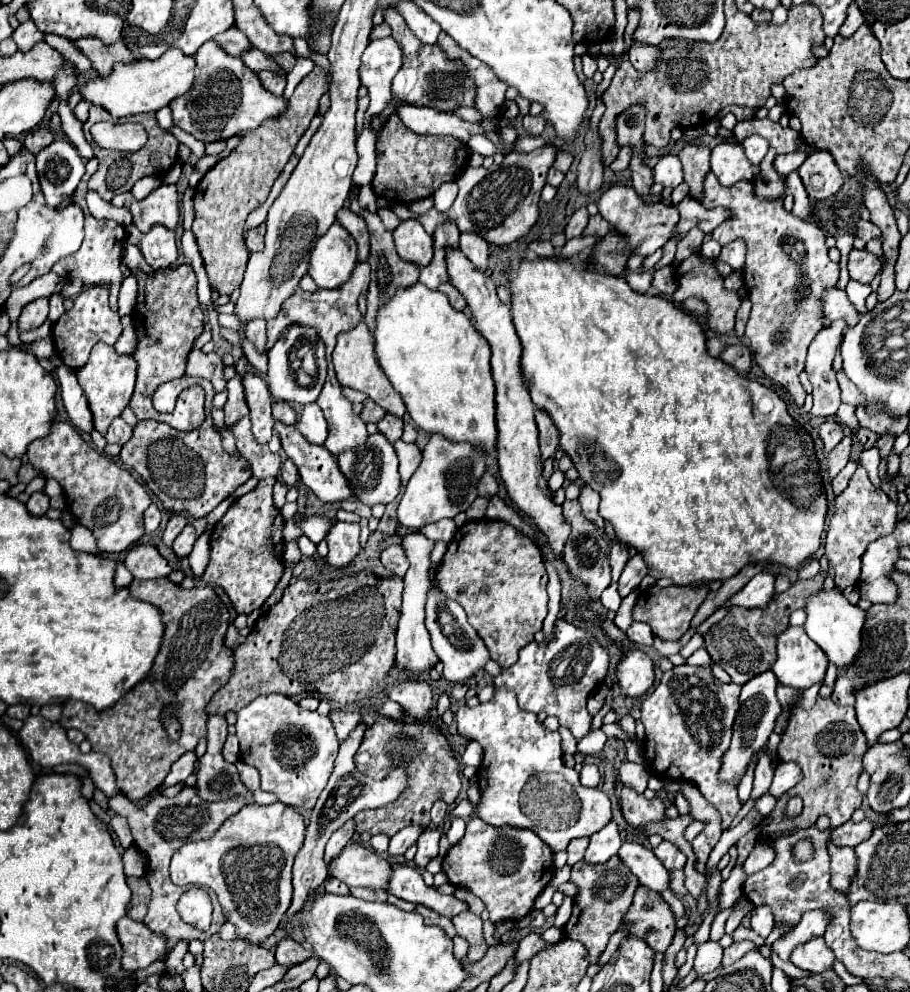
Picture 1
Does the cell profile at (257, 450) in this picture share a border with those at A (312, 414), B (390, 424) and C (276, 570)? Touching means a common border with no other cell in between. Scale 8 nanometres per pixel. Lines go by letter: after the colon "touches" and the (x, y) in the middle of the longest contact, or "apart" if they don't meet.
A: apart
B: apart
C: touches (268, 476)

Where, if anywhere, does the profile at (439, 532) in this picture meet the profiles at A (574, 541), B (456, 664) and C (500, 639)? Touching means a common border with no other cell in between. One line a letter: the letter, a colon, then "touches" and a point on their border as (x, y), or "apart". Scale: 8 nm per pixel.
A: apart
B: touches (442, 540)
C: touches (453, 535)

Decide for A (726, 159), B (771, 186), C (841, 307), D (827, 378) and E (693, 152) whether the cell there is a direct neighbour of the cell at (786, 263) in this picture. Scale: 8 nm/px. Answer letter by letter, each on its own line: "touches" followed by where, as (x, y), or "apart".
A: touches (728, 185)
B: touches (762, 198)
C: touches (822, 298)
D: touches (808, 347)
E: touches (703, 185)

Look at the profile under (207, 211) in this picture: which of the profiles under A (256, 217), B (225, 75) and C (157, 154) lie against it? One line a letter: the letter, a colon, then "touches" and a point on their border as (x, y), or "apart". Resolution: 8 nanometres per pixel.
A: touches (266, 198)
B: touches (269, 120)
C: apart

